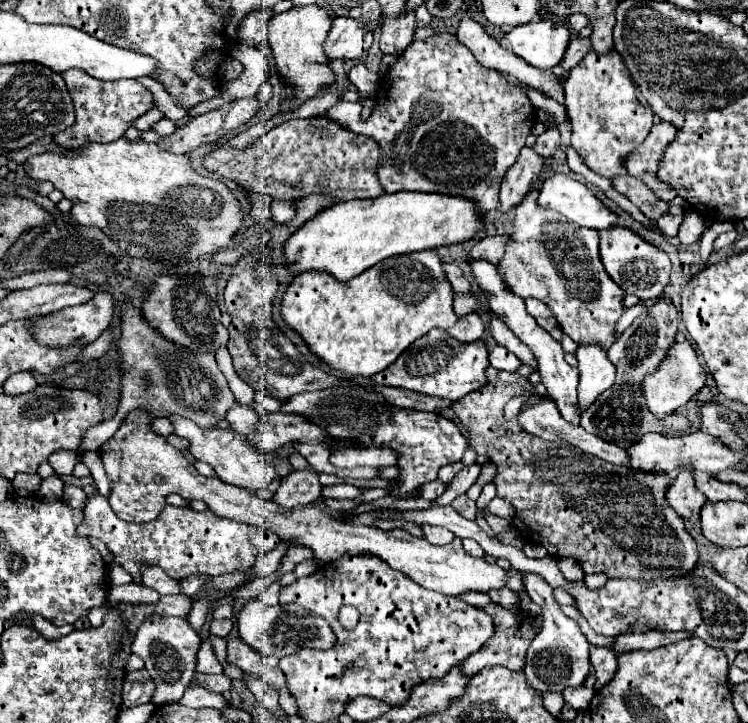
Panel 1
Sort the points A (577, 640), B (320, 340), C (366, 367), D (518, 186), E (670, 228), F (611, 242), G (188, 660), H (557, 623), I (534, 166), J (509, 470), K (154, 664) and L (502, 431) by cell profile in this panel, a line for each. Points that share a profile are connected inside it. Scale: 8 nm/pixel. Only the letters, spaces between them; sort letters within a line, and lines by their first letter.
A H
B C
D I
E
F
G K
J L

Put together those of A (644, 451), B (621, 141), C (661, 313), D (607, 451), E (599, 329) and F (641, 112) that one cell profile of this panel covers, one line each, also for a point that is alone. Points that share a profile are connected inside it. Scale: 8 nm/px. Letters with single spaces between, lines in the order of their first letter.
A
B F
C
D
E

